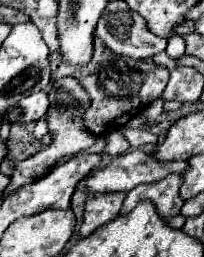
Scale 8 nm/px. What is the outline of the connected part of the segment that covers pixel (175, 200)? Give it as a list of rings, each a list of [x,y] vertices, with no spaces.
[[[170,174],[164,180],[154,182],[154,184],[140,184],[126,194],[126,200],[120,208],[120,214],[128,214],[130,210],[136,208],[138,202],[150,200],[156,206],[158,214],[164,220],[170,220],[172,216],[180,214],[180,208],[184,204],[178,190],[180,190],[180,176],[178,174]]]

